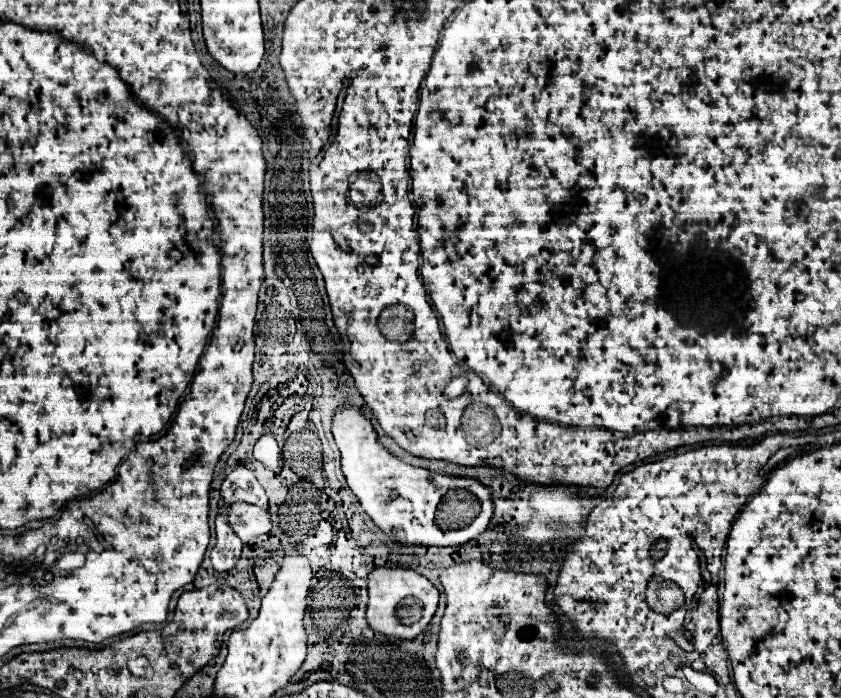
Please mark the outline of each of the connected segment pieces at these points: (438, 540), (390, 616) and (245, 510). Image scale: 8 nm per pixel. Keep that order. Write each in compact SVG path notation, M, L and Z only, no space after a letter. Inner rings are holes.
M355 406L337 408L333 416L333 436L341 450L341 466L349 488L359 498L365 514L387 534L387 538L395 538L403 546L461 546L477 538L487 528L493 514L489 488L477 484L477 480L435 474L393 458L391 452L377 442L371 422ZM449 492L469 492L469 496L477 496L477 512L473 512L473 520L469 520L461 532L441 532L441 528L433 524L437 506L445 496L449 496Z
M377 568L369 574L369 604L367 604L369 628L379 634L393 636L397 640L413 640L431 622L437 610L437 600L439 592L425 576L409 568Z
M237 502L237 506L233 508L235 508L233 516L229 516L227 520L239 538L255 538L259 534L269 532L267 512L263 512L259 506Z

